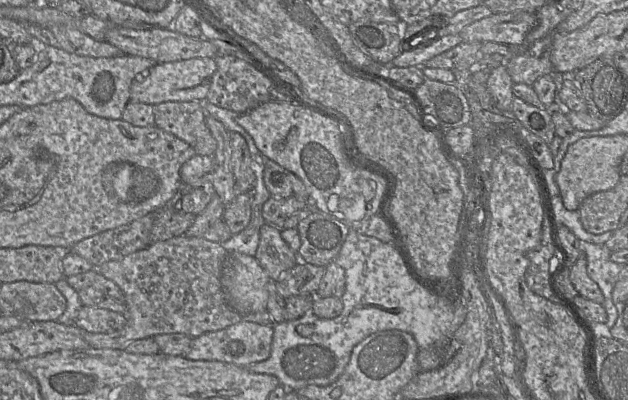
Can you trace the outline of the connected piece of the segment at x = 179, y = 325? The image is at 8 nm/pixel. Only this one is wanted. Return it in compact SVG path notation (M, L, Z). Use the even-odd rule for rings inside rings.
M182 235L152 243L121 260L108 261L95 268L122 289L125 295L126 324L121 330L112 333L85 333L88 346L124 350L134 340L170 333L183 333L194 339L240 321L274 326L273 318L267 310L241 315L226 302L221 274L227 255L228 251L220 243L203 237Z

